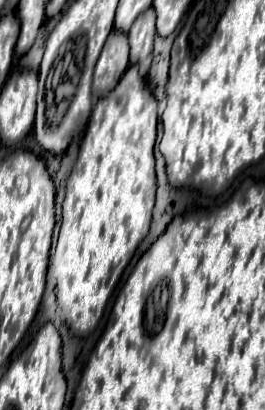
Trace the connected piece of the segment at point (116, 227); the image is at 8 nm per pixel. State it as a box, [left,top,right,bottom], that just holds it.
[51,65,159,337]

